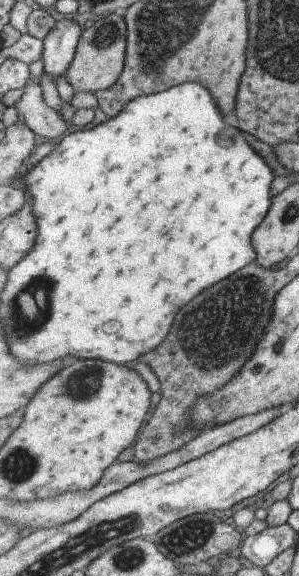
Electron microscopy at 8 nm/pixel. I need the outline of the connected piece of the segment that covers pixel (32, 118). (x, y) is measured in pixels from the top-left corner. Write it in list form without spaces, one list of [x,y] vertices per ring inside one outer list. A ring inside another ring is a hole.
[[[30,76],[28,89],[16,106],[21,112],[22,119],[46,141],[58,140],[68,132],[68,122],[65,122],[61,115],[46,102],[41,84],[38,84],[32,76]]]

